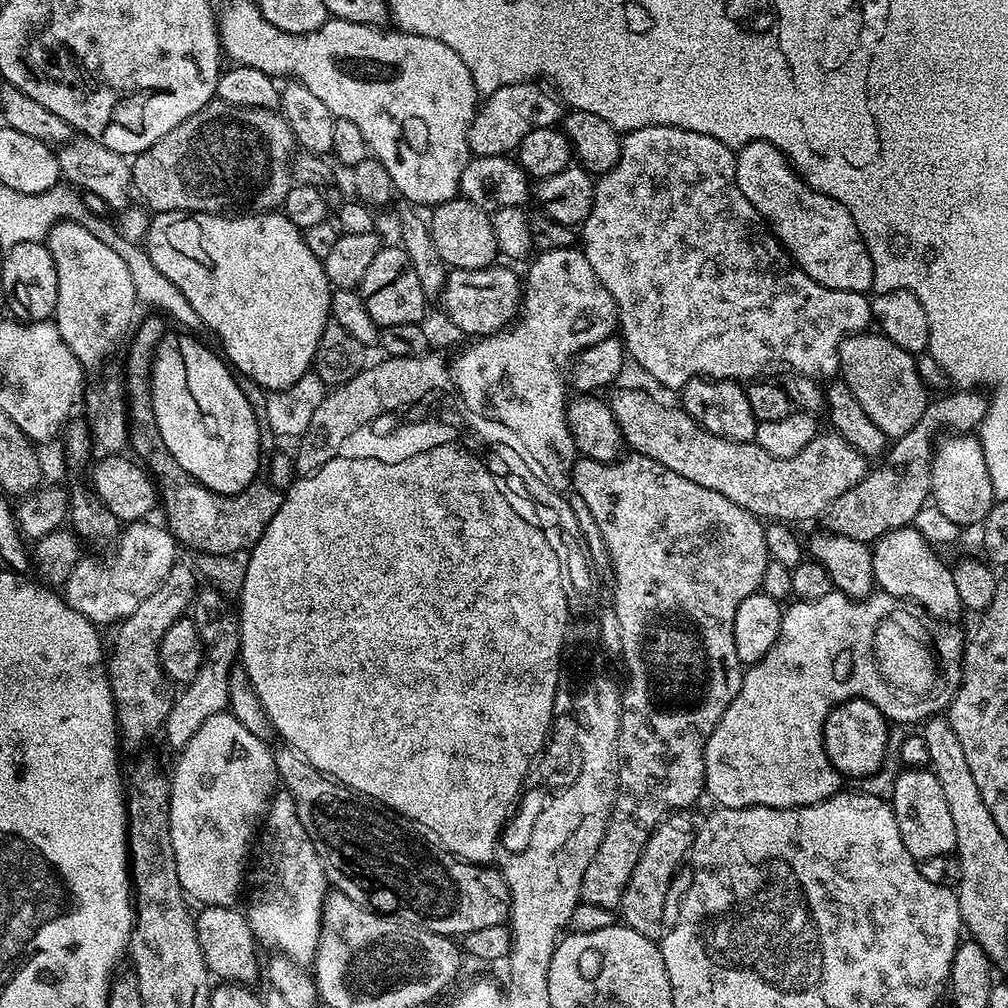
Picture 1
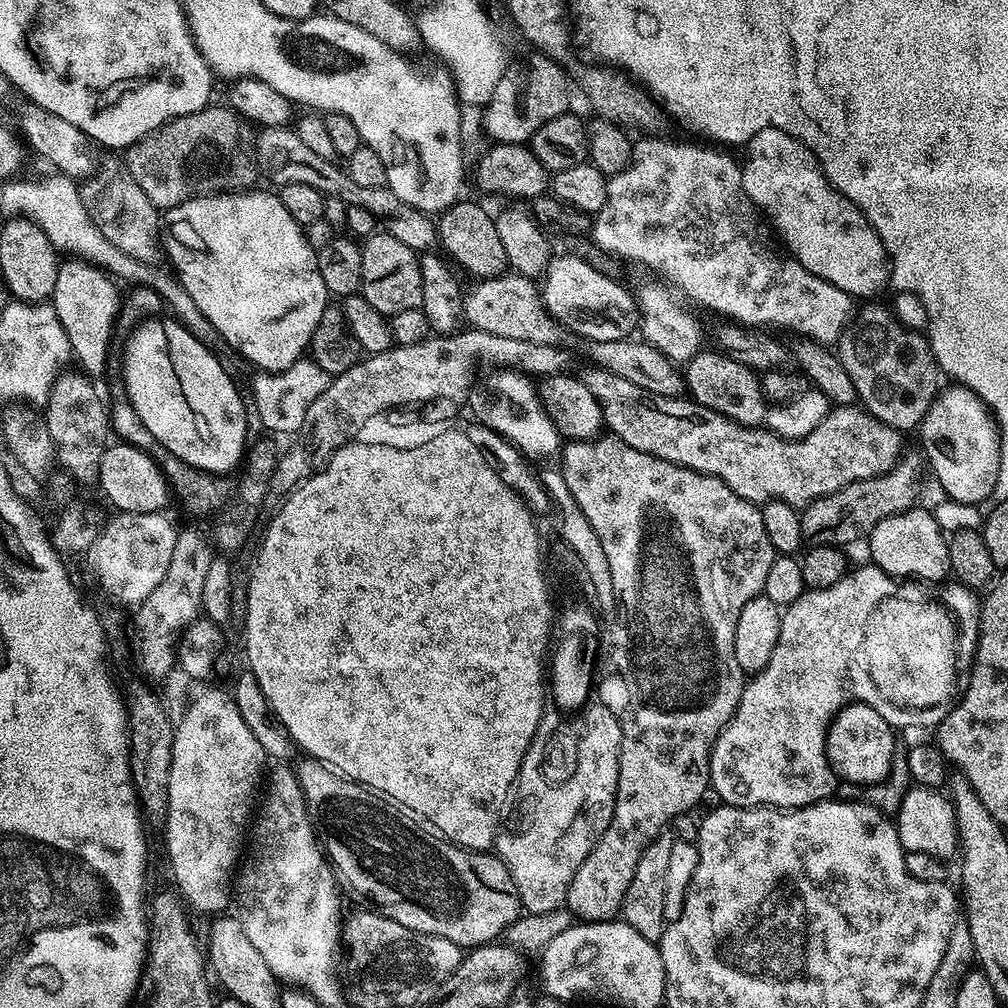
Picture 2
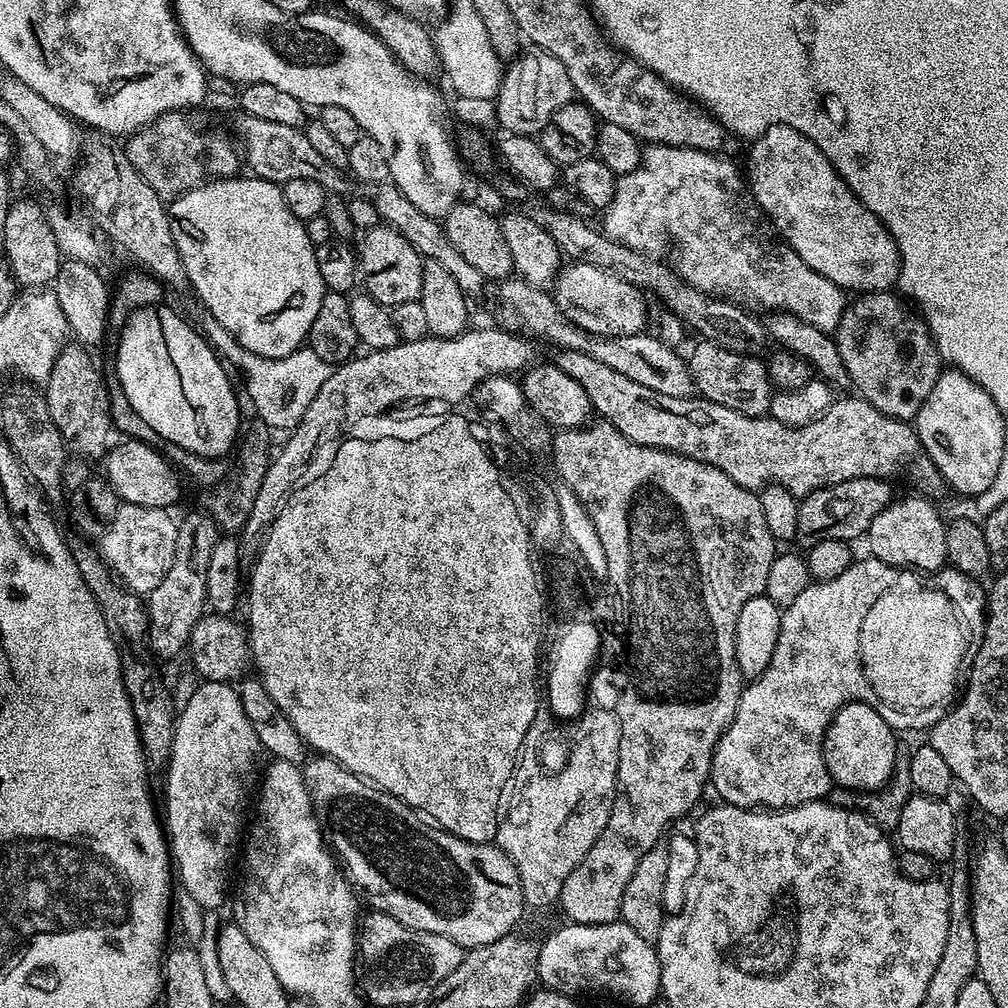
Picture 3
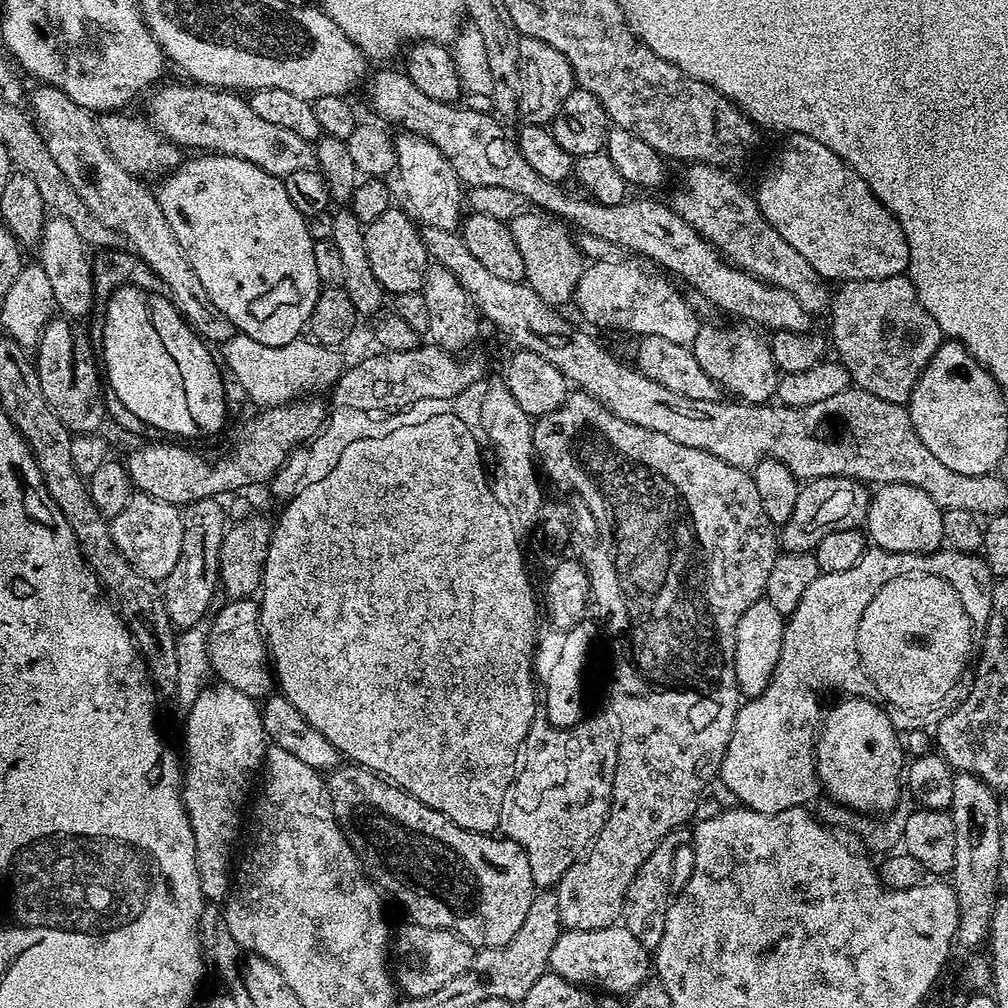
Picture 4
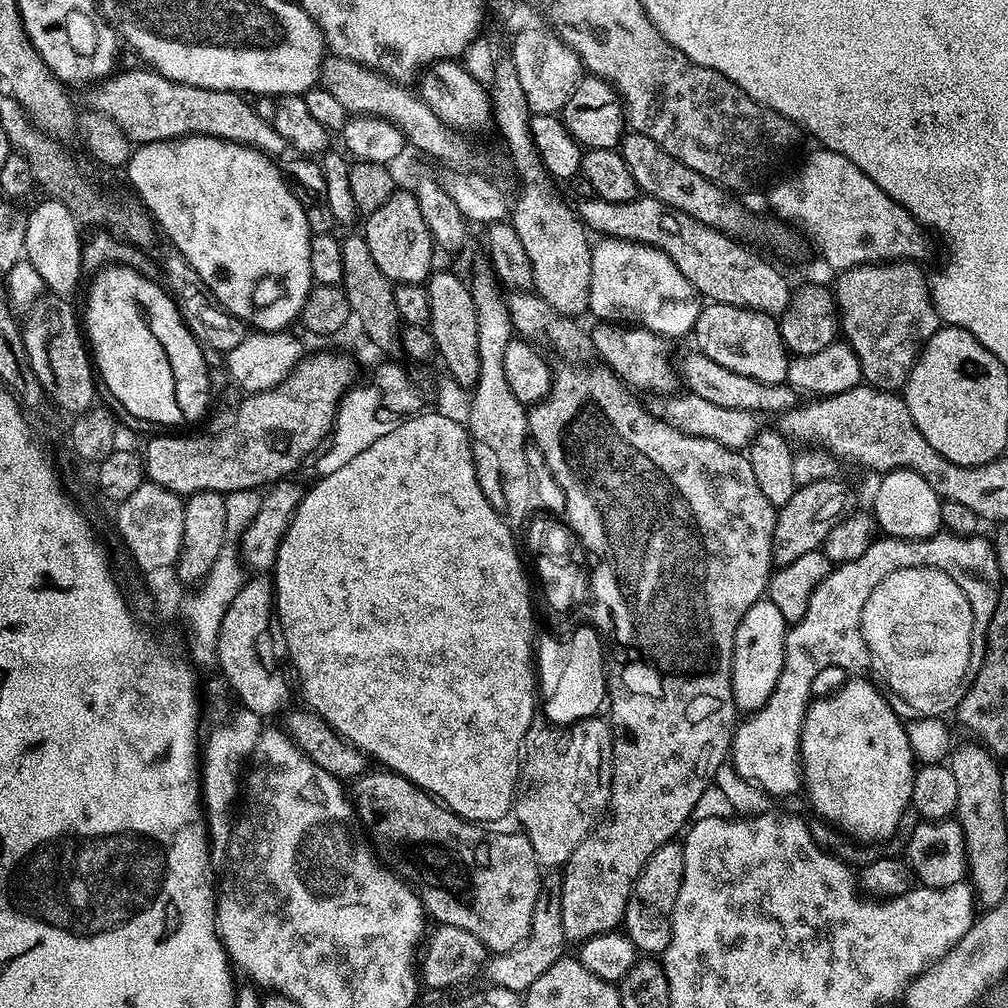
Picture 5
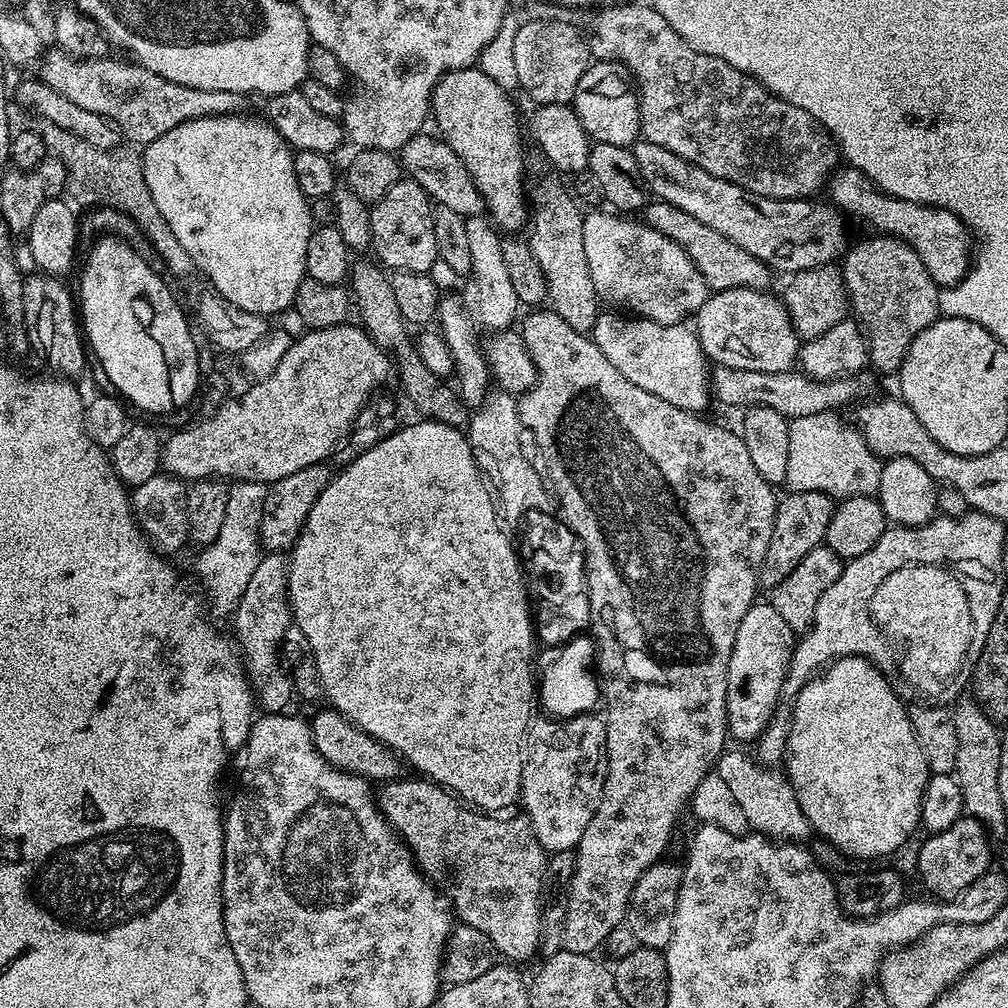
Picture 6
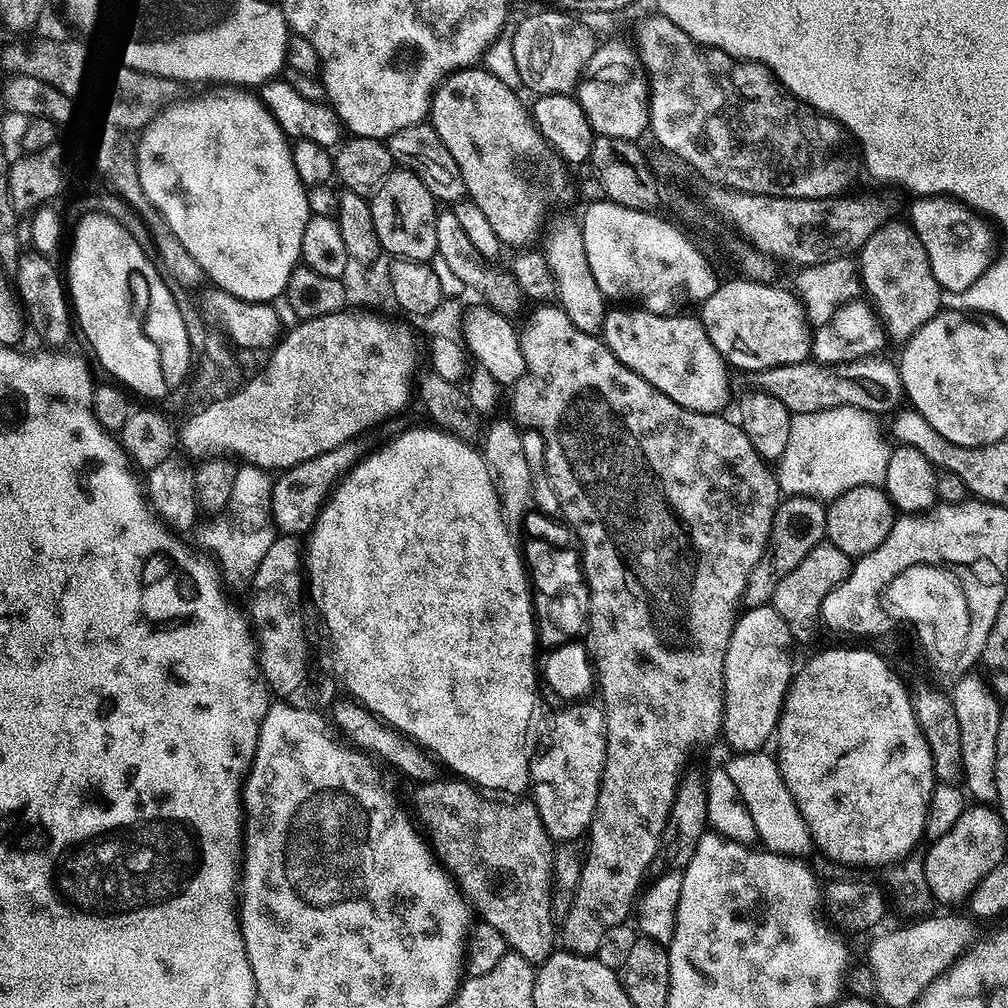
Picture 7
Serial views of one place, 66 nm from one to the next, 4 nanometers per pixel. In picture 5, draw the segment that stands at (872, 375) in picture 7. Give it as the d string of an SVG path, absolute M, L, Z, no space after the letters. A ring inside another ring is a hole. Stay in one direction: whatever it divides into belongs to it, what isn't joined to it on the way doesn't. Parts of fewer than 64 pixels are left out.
M691 350L678 360L678 376L691 395L706 398L706 402L714 402L714 406L726 406L730 410L746 410L763 414L773 412L779 414L797 407L798 396L786 382L783 384L763 384L754 378L746 378L746 374L734 374L726 370L726 366L718 366L714 358L706 358L699 350Z

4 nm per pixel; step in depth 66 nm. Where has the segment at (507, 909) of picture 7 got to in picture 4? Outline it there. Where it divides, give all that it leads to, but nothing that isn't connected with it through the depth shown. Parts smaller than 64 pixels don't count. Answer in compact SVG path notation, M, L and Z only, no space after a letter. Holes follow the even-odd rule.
M351 762L345 763L339 768L334 768L327 773L326 787L328 789L328 803L332 805L334 818L340 823L340 829L348 837L350 846L356 852L356 857L360 859L360 864L364 867L365 872L368 873L368 879L387 895L389 892L408 911L407 919L411 923L430 926L438 930L450 930L454 934L466 938L466 942L470 942L472 947L477 950L484 947L502 949L518 934L518 930L522 927L522 922L526 921L526 914L529 913L531 900L538 893L534 878L530 874L530 858L526 858L526 850L522 850L522 846L518 846L518 842L507 839L500 834L466 830L462 826L450 822L450 818L446 818L446 814L442 814L438 810L418 802L418 798L414 798L408 792L403 792L398 785L392 784L384 777L376 775L369 768L357 766Z

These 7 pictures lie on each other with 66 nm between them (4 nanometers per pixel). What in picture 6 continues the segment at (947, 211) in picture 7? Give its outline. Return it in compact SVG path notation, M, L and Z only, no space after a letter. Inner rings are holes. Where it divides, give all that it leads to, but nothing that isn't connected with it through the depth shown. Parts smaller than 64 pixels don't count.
M851 166L842 168L835 173L836 181L834 176L830 184L830 188L832 186L831 203L841 213L861 212L862 215L868 216L869 222L877 228L875 229L877 233L904 240L920 255L926 270L939 286L957 284L968 273L970 229L955 214L947 212L945 208L915 204L909 200L900 200L897 196L889 196L875 187L872 181L863 176L857 168Z

